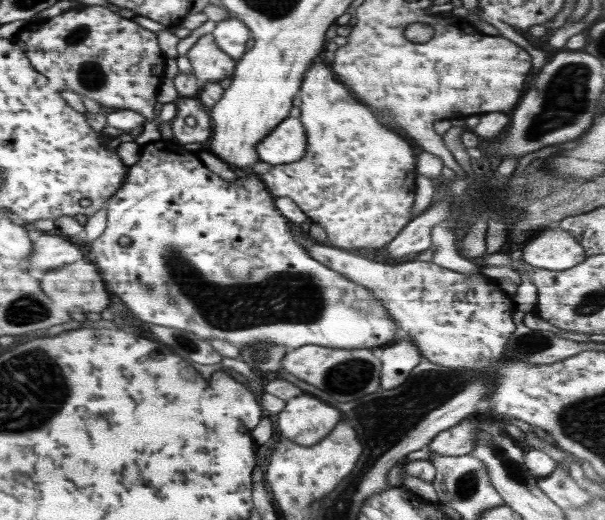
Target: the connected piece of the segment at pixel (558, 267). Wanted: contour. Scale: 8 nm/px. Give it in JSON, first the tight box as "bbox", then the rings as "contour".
{"bbox":[522,226,586,271],"contour":[[[552,226],[522,249],[522,260],[541,270],[564,271],[585,261],[586,253],[569,231]]]}

